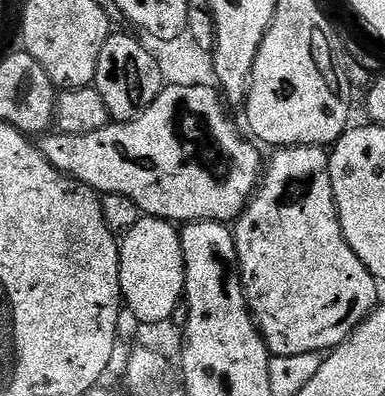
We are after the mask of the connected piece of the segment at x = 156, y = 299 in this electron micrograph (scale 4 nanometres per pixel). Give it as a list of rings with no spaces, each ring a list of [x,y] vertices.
[[[142,217],[119,243],[121,249],[121,297],[124,306],[141,323],[166,323],[172,320],[177,307],[182,306],[185,293],[185,262],[180,230],[167,219]]]

